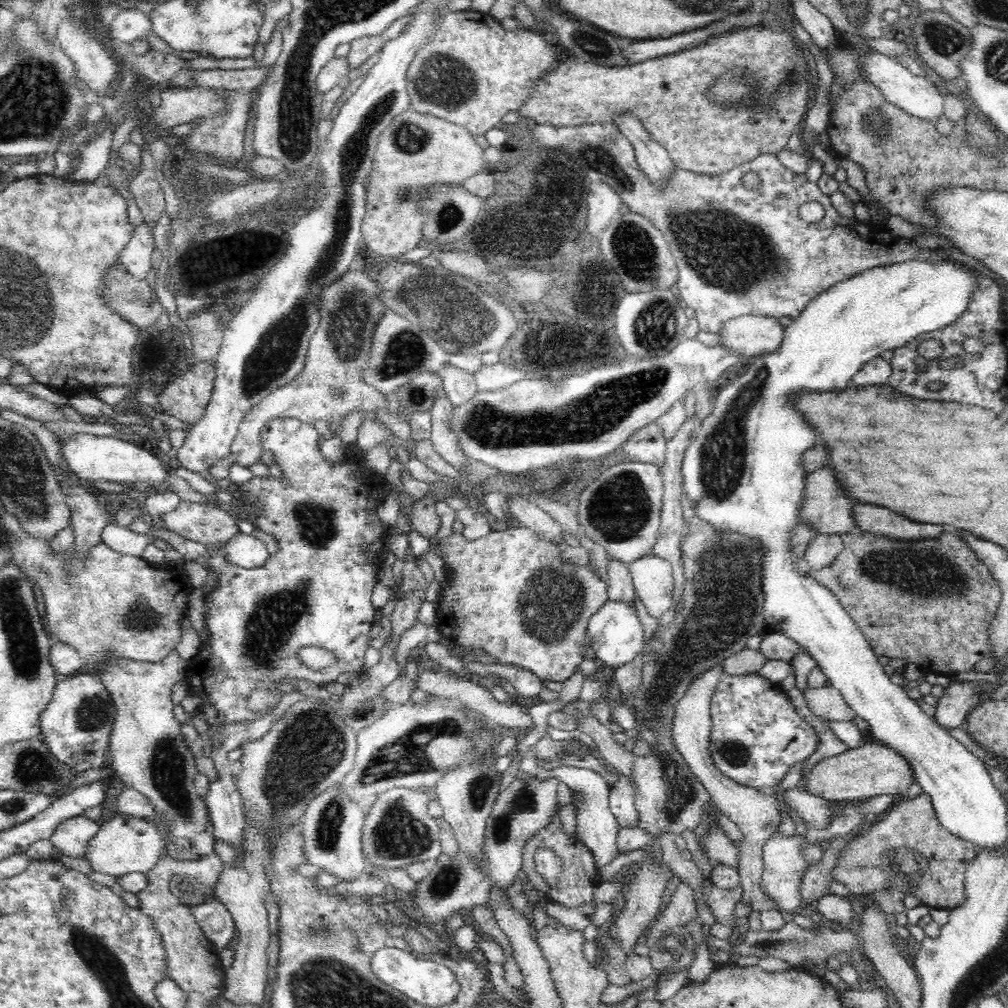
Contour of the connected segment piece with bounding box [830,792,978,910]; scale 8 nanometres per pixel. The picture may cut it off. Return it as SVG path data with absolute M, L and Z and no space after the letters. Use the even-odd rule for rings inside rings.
M923 792L920 796L896 803L884 820L853 835L839 852L830 883L838 880L848 887L851 896L866 896L887 889L894 881L904 895L910 893L929 907L951 910L965 901L964 875L977 851L976 845L957 838L941 826L931 796ZM907 852L916 854L923 862L922 870L914 877L899 875L894 867L895 856Z

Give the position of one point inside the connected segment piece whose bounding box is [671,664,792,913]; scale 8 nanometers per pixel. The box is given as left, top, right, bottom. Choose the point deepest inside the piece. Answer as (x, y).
(758, 815)

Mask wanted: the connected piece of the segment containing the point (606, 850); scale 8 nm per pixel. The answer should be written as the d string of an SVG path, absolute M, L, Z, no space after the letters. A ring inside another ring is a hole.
M553 765L552 776L560 778L560 781L565 782L568 788L575 792L577 803L575 810L577 810L577 832L578 837L582 843L594 855L595 865L597 870L601 866L608 864L619 852L618 845L618 830L620 826L617 824L614 813L609 809L609 794L610 787L606 780L596 771L590 769L583 769L578 767L566 767Z

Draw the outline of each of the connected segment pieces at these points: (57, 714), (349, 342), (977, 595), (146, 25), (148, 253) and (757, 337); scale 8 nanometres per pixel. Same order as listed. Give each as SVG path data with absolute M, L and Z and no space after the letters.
M91 673L68 676L57 684L52 701L40 718L40 740L54 759L72 767L74 773L104 768L104 752L109 747L116 714L110 693L98 676Z
M350 271L321 291L318 307L322 321L310 338L307 364L295 380L266 396L244 414L231 444L231 453L236 454L237 464L248 468L258 461L260 430L271 418L292 417L310 424L325 420L334 432L340 434L339 428L346 414L375 412L385 408L388 394L382 394L366 384L361 376L363 368L370 364L374 329L386 310L379 299L380 294L380 287L368 279L366 273Z
M857 531L843 534L841 537L843 549L831 564L818 570L811 568L805 572L805 575L817 580L836 596L844 610L852 617L856 626L862 631L864 638L869 642L877 657L904 658L907 666L913 672L933 672L951 677L954 677L959 672L974 670L974 664L978 664L986 656L991 657L988 631L1001 601L1001 588L998 581L992 576L991 570L988 570L987 565L977 557L977 554L974 554L973 550L969 549L969 544L963 540L960 534L944 534L943 532L931 539L900 540L884 538L871 532Z
M124 9L107 27L112 43L131 43L138 38L147 40L147 36L153 31L148 11L144 9Z
M144 222L135 229L133 238L122 250L121 262L136 279L145 279L156 255L153 228Z
M744 315L728 320L719 330L720 346L738 353L744 361L775 352L783 341L784 327L777 318Z

